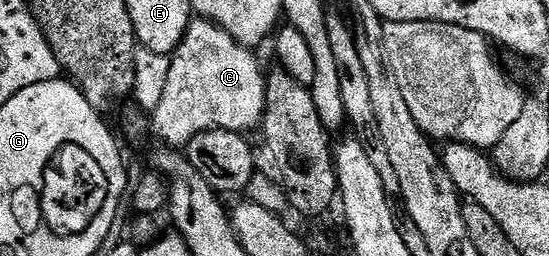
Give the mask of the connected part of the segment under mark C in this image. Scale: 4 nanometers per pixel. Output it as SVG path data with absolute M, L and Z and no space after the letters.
M209 19L191 20L184 39L170 57L168 84L164 87L160 107L152 111L152 133L166 147L184 147L196 135L213 129L249 134L249 129L257 130L261 126L262 117L266 114L266 76L264 68L254 57L253 48L241 45L228 35L228 31Z

